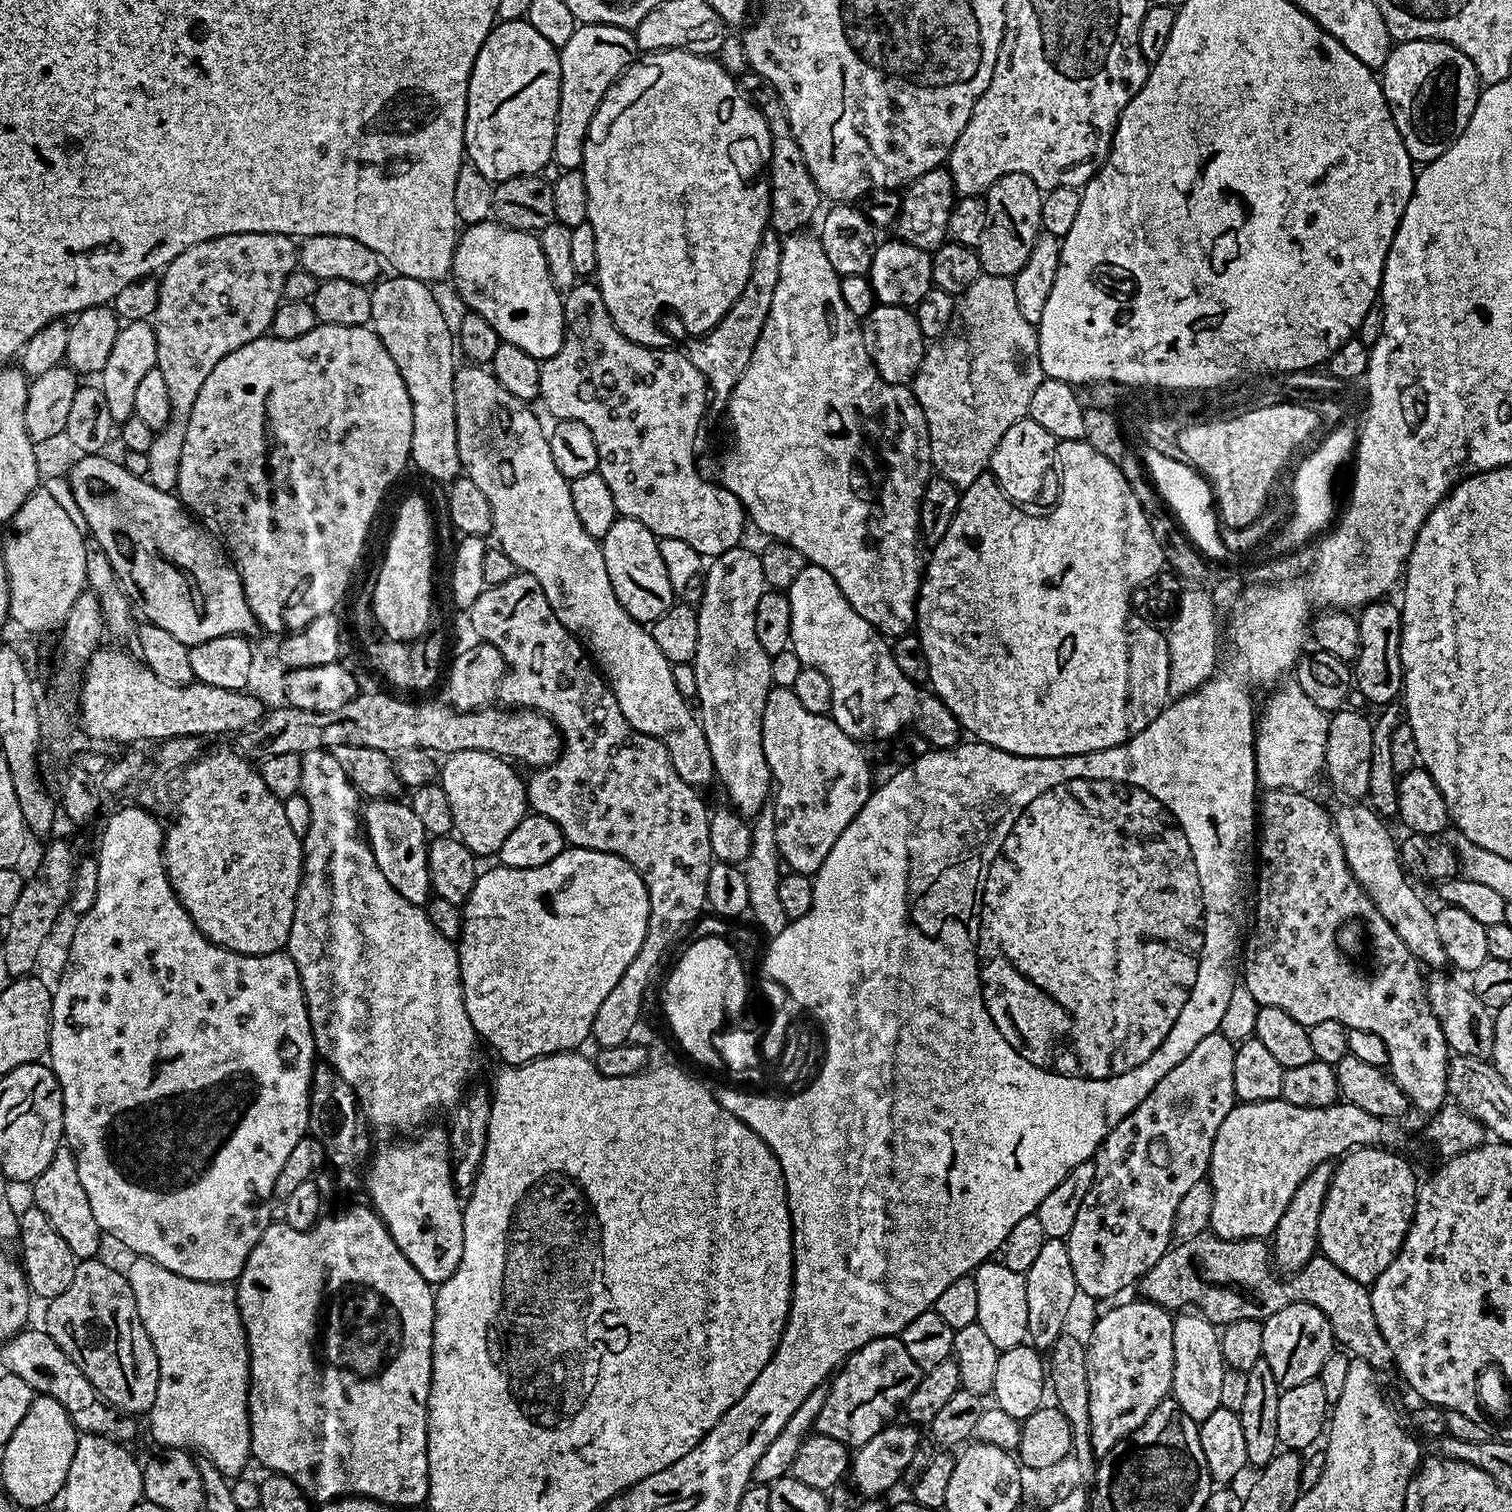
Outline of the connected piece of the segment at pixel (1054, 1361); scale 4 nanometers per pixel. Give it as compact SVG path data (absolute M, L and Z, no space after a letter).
M1065 1332L1060 1336L1058 1342L1055 1343L1053 1349L1048 1356L1048 1380L1050 1383L1050 1390L1054 1392L1053 1400L1060 1413L1071 1424L1072 1446L1071 1450L1061 1461L1056 1462L1053 1466L1048 1467L1026 1467L1022 1466L1020 1469L1019 1478L1022 1485L1022 1502L1028 1504L1029 1502L1042 1502L1042 1504L1051 1501L1060 1491L1060 1484L1066 1484L1071 1487L1088 1486L1088 1478L1095 1473L1096 1458L1092 1450L1092 1444L1089 1442L1090 1436L1090 1416L1089 1416L1089 1374L1087 1363L1087 1347L1082 1340L1078 1340L1072 1336L1070 1332Z

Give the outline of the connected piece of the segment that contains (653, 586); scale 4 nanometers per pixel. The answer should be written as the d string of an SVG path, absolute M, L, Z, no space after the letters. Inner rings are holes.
M620 516L614 526L606 530L600 549L606 562L606 574L610 574L610 586L614 586L614 594L630 618L648 626L666 614L674 602L672 583L670 574L666 574L666 562L659 550L659 539L650 529L634 518Z

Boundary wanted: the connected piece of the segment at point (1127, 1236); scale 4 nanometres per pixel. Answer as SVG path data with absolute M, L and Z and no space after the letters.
M1218 1030L1202 1038L1202 1042L1198 1042L1198 1046L1194 1046L1194 1050L1190 1050L1190 1054L1186 1054L1186 1058L1182 1058L1182 1062L1178 1062L1178 1066L1146 1094L1144 1101L1130 1115L1122 1118L1100 1144L1094 1157L1096 1181L1086 1198L1082 1198L1078 1218L1074 1218L1074 1230L1070 1230L1066 1238L1070 1266L1074 1266L1076 1286L1083 1295L1085 1292L1104 1300L1126 1291L1172 1247L1178 1202L1182 1202L1190 1186L1205 1179L1218 1126L1222 1126L1222 1118L1226 1118L1237 1103L1234 1090L1236 1050L1237 1045Z

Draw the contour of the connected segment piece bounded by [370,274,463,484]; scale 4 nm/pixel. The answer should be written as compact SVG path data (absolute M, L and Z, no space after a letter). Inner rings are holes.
M396 274L381 279L371 289L370 324L390 353L390 358L398 366L398 372L410 394L411 414L413 415L413 433L411 435L411 454L409 459L415 466L442 484L449 484L459 479L463 473L461 458L458 454L457 415L454 401L454 378L456 377L454 354L456 340L450 330L448 320L436 300L431 288L425 281L412 279L407 274Z

